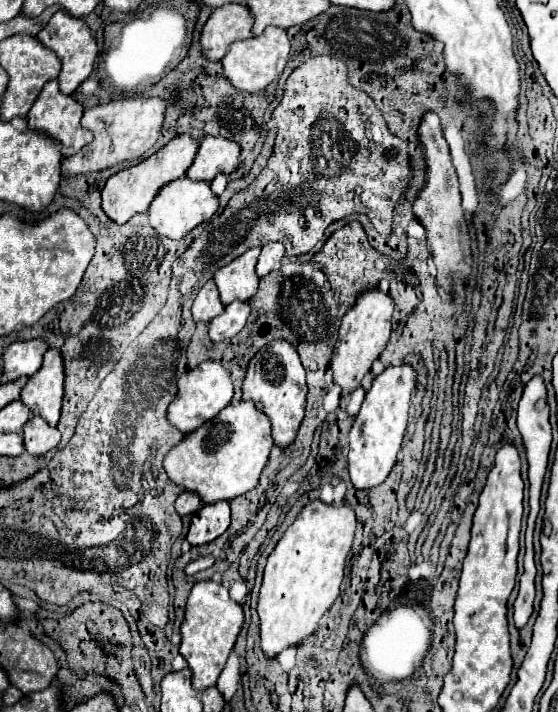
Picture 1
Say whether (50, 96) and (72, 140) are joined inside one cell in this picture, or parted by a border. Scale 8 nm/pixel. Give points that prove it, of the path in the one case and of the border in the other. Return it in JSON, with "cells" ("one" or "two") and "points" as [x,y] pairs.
{"cells":"one","points":[[61,118]]}

